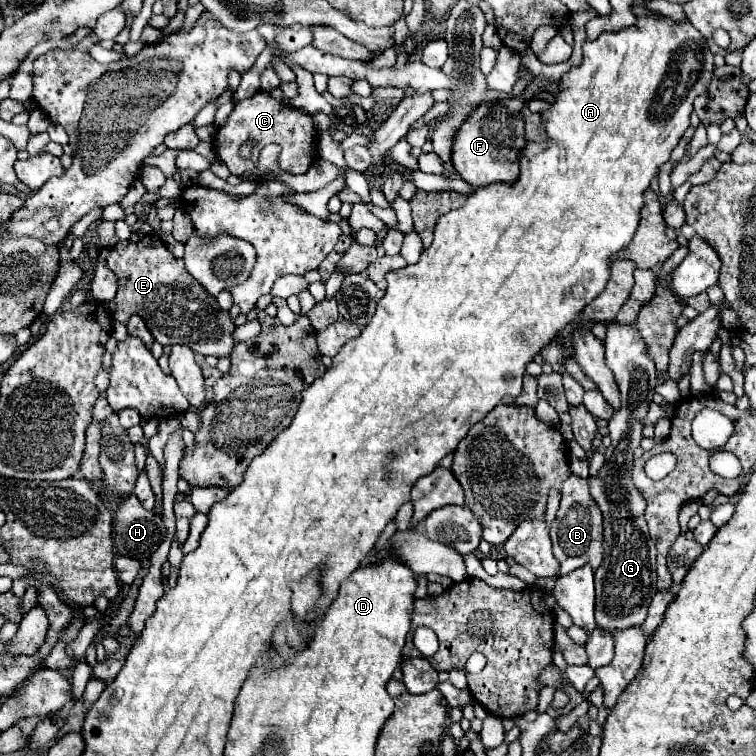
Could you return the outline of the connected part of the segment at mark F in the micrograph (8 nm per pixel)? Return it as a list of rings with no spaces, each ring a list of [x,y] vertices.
[[[520,93],[520,95],[508,95],[504,99],[498,99],[498,101],[486,101],[482,105],[478,105],[474,109],[474,113],[470,115],[470,119],[466,119],[466,123],[460,127],[458,131],[458,139],[454,139],[454,155],[452,155],[452,163],[458,171],[458,175],[468,181],[470,185],[474,187],[486,187],[490,183],[514,183],[514,179],[518,179],[518,155],[520,151],[526,147],[526,139],[524,139],[524,119],[522,119],[522,109],[524,109],[524,103],[532,101],[532,99],[538,99],[538,93],[532,93],[532,95],[526,95],[526,93]]]

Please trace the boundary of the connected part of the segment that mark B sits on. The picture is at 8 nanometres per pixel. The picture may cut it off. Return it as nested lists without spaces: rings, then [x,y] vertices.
[[[570,475],[562,483],[560,509],[556,513],[556,519],[550,525],[554,555],[562,563],[560,575],[570,573],[570,571],[582,567],[584,563],[590,563],[594,569],[600,567],[602,553],[604,553],[602,531],[604,531],[604,527],[602,527],[602,511],[600,511],[598,503],[594,501],[594,497],[590,495],[590,483],[588,483],[588,479]]]

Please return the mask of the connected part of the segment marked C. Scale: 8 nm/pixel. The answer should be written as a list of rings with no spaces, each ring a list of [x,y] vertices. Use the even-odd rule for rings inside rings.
[[[256,93],[248,99],[242,99],[234,105],[234,111],[228,115],[226,123],[216,131],[216,155],[218,159],[230,169],[232,175],[242,175],[244,171],[250,171],[258,163],[258,153],[268,143],[278,143],[282,147],[280,153],[280,167],[288,173],[306,173],[318,159],[318,129],[314,127],[312,115],[288,107],[286,103],[280,103],[272,99],[268,93]],[[250,141],[252,153],[248,159],[240,157],[240,145]]]

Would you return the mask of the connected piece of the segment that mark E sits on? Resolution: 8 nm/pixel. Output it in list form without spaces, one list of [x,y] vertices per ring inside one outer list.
[[[144,235],[140,241],[122,243],[106,257],[108,269],[118,277],[114,319],[126,323],[130,315],[140,315],[160,345],[188,345],[200,355],[224,357],[232,351],[234,319],[218,309],[218,301],[186,271],[182,259],[176,259],[156,235]]]

